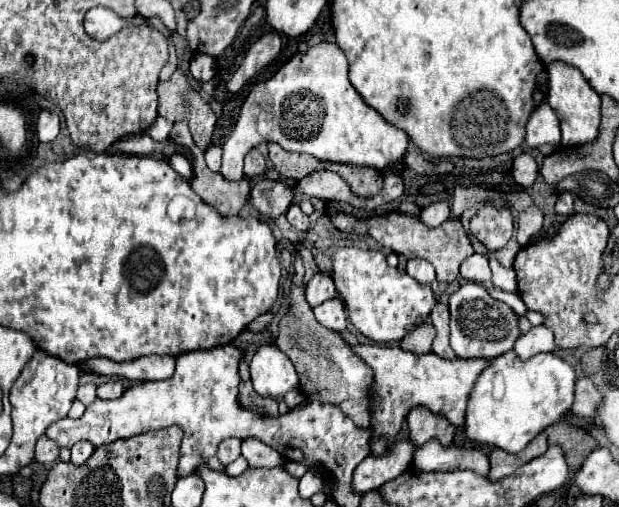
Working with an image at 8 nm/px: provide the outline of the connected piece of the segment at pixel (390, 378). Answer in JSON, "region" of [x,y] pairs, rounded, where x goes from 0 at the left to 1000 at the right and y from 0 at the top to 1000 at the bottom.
{"region":[[[570,682],[574,698],[606,730],[606,757],[599,765],[603,773],[603,892],[599,895],[619,895],[641,864],[648,848],[648,832],[658,821],[658,813],[670,801],[687,801],[703,817],[716,817],[732,832],[735,840],[748,840],[751,832],[751,805],[758,789],[758,773],[764,769],[764,757],[771,753],[771,742],[793,718],[787,706],[732,706],[719,710],[706,698],[664,698],[648,690],[645,682]]]}

